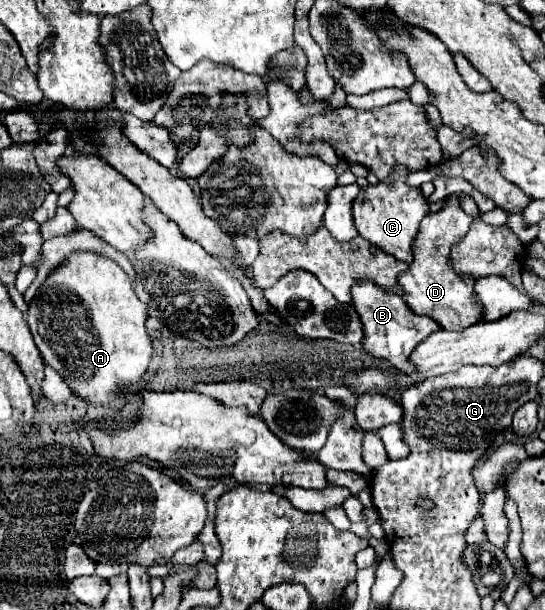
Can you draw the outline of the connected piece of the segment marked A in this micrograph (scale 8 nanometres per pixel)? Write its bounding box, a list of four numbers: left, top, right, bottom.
[26,252,152,410]

